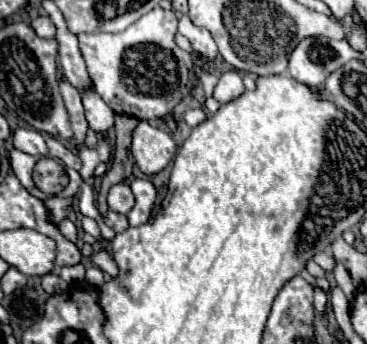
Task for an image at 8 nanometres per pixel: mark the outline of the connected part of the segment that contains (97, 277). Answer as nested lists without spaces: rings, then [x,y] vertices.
[[[91,266],[86,269],[85,281],[99,287],[105,283],[104,273],[97,266]]]

